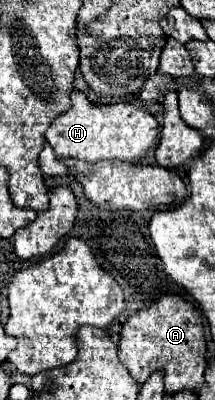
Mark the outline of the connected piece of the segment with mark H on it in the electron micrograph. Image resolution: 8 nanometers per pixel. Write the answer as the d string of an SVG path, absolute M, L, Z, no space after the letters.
M72 93L72 107L58 115L46 129L46 139L58 157L74 157L84 161L120 159L120 161L140 161L152 147L158 135L156 119L138 105L132 103L112 103L94 105L84 95Z

